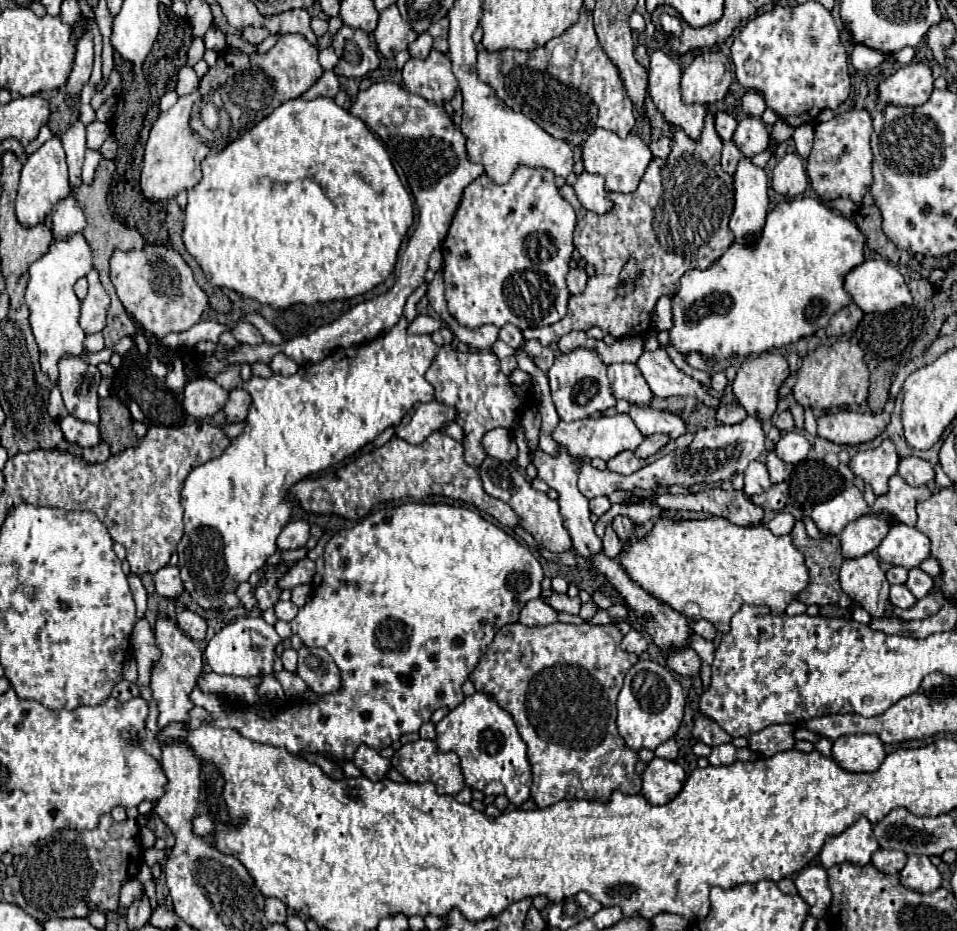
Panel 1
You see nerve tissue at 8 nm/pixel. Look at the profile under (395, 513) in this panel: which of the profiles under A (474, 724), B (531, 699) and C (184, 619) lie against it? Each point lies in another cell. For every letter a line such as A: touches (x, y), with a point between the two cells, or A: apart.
A: touches (458, 704)
B: touches (490, 644)
C: apart

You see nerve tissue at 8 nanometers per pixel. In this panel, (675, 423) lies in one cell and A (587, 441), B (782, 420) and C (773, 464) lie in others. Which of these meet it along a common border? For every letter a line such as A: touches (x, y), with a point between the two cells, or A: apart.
A: touches (635, 425)
B: apart
C: apart

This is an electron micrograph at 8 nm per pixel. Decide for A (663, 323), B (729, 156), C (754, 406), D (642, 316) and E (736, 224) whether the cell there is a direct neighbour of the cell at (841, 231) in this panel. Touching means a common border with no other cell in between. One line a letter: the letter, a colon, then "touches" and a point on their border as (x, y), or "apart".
A: touches (671, 314)
B: apart
C: touches (761, 353)
D: touches (701, 268)
E: touches (754, 232)

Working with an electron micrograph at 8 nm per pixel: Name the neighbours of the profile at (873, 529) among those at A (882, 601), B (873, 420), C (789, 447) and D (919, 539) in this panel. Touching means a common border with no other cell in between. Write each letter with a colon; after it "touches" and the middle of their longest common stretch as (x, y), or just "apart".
A: touches (860, 556)
B: apart
C: apart
D: touches (883, 537)

